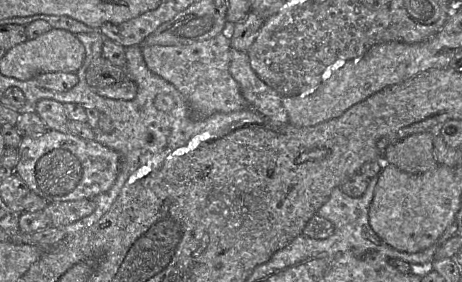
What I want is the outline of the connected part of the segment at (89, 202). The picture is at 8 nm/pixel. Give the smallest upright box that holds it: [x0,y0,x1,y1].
[43,199,95,227]

